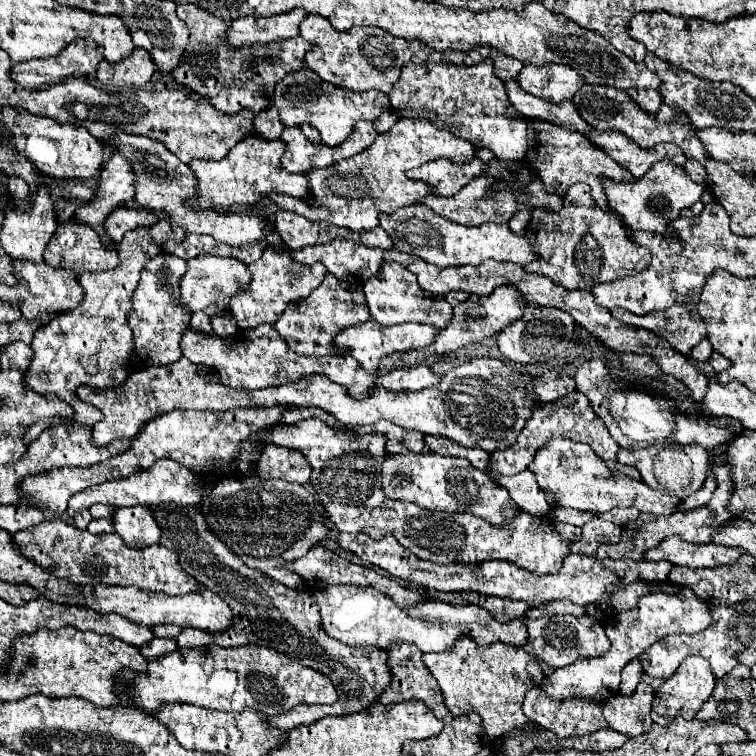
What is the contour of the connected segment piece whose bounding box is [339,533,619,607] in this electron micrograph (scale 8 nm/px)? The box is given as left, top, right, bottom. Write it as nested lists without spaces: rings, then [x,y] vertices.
[[[357,533],[357,535],[341,535],[339,545],[345,551],[351,551],[361,557],[365,565],[375,565],[385,569],[389,575],[397,579],[405,579],[417,585],[423,585],[425,589],[437,589],[437,591],[477,591],[481,595],[493,595],[503,599],[519,599],[529,603],[531,607],[539,607],[543,603],[555,601],[555,599],[571,599],[577,605],[589,605],[589,603],[605,603],[605,595],[609,593],[609,585],[617,585],[619,577],[603,567],[595,557],[589,555],[569,555],[563,561],[563,567],[555,575],[533,575],[531,571],[525,571],[509,561],[483,561],[477,565],[469,563],[451,563],[451,565],[435,565],[431,561],[417,559],[417,555],[405,551],[393,535],[387,535],[385,539],[371,539],[369,535]]]

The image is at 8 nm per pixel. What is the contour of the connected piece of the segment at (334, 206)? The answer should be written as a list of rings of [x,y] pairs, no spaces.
[[[402,117],[383,135],[377,135],[375,143],[351,159],[335,163],[327,169],[313,169],[307,173],[313,205],[301,203],[301,199],[293,199],[291,195],[269,195],[281,209],[299,213],[309,221],[329,221],[337,227],[345,227],[351,231],[369,231],[379,225],[379,215],[393,215],[401,207],[415,205],[425,195],[431,195],[431,187],[419,181],[411,181],[405,177],[407,169],[421,167],[423,163],[447,157],[455,163],[465,163],[473,159],[475,147],[473,143],[459,139],[447,131],[439,131],[425,119],[409,119]]]

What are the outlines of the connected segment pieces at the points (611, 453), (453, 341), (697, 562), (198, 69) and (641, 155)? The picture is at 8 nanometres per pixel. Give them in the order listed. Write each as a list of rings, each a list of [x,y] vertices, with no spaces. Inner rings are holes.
[[[573,391],[569,395],[565,395],[563,399],[559,399],[557,403],[549,403],[549,405],[539,405],[531,419],[527,421],[527,425],[523,427],[521,435],[517,437],[517,443],[513,447],[509,447],[509,453],[491,453],[491,459],[487,463],[487,469],[495,475],[515,475],[515,473],[521,473],[529,467],[529,463],[533,461],[537,449],[549,441],[551,437],[565,437],[565,439],[571,439],[571,441],[579,441],[579,443],[585,443],[589,445],[611,469],[615,471],[621,471],[633,479],[639,479],[639,473],[637,469],[633,467],[623,467],[621,463],[617,463],[615,459],[615,451],[617,451],[617,445],[603,445],[603,443],[615,443],[615,441],[609,441],[611,435],[607,433],[607,429],[599,429],[599,427],[605,427],[605,423],[593,413],[587,397],[579,391]]]
[[[505,285],[505,287],[499,287],[497,291],[493,291],[489,297],[477,297],[477,295],[471,295],[469,301],[465,303],[459,303],[453,311],[453,319],[451,323],[439,333],[437,337],[437,343],[433,343],[433,353],[437,355],[443,355],[443,353],[453,353],[455,349],[461,349],[473,341],[481,341],[485,337],[491,337],[491,335],[497,335],[505,325],[521,319],[523,311],[527,309],[525,301],[521,299],[521,295],[517,293],[517,289]],[[471,299],[479,299],[479,303],[473,303]]]
[[[677,535],[667,537],[661,545],[645,553],[645,559],[649,561],[659,561],[667,559],[675,565],[691,567],[691,569],[703,569],[703,567],[719,567],[719,565],[729,565],[737,561],[745,551],[741,549],[731,549],[723,545],[693,545]]]
[[[203,27],[197,31],[201,37],[191,37],[187,51],[183,55],[181,65],[173,71],[173,77],[179,85],[189,87],[193,93],[201,95],[207,103],[211,103],[217,111],[235,115],[243,109],[249,109],[253,113],[261,113],[269,107],[275,83],[281,81],[291,71],[299,71],[305,61],[305,53],[313,47],[303,37],[295,37],[289,41],[277,41],[267,43],[265,47],[243,47],[233,49],[227,47],[219,35],[213,33],[213,27]],[[203,33],[207,33],[203,37]],[[255,61],[255,65],[249,65]]]
[[[595,129],[589,133],[589,139],[597,143],[599,147],[603,147],[605,153],[609,153],[617,163],[621,163],[621,167],[631,171],[637,179],[643,177],[651,169],[653,163],[665,157],[677,163],[679,167],[685,167],[685,161],[687,161],[683,151],[675,147],[673,143],[663,143],[651,149],[641,149],[627,135],[621,135],[619,131],[595,131]]]

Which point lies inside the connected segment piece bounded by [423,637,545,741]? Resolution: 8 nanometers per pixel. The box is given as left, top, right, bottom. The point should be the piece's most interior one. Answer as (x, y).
(491, 681)

